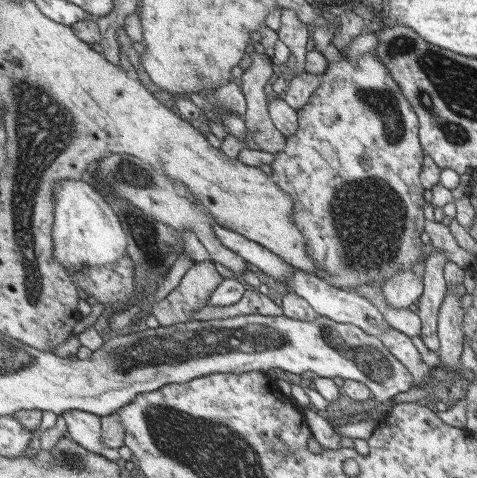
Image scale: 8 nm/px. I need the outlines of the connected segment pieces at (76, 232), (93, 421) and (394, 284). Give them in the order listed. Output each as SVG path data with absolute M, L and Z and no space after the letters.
M82 178L61 180L55 184L55 211L52 223L52 236L55 245L55 259L63 268L105 266L117 263L127 255L125 232L121 230L116 215L97 194L93 186Z
M68 410L60 414L73 443L89 452L101 454L107 460L118 460L116 448L105 448L101 444L101 420L99 416L82 410Z
M401 269L393 278L385 279L381 287L389 306L407 309L421 296L422 280L411 269Z

